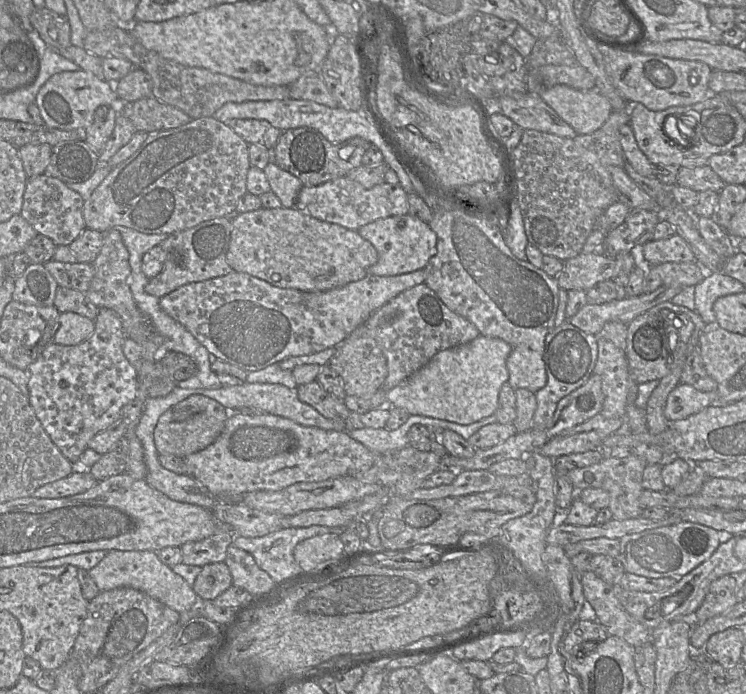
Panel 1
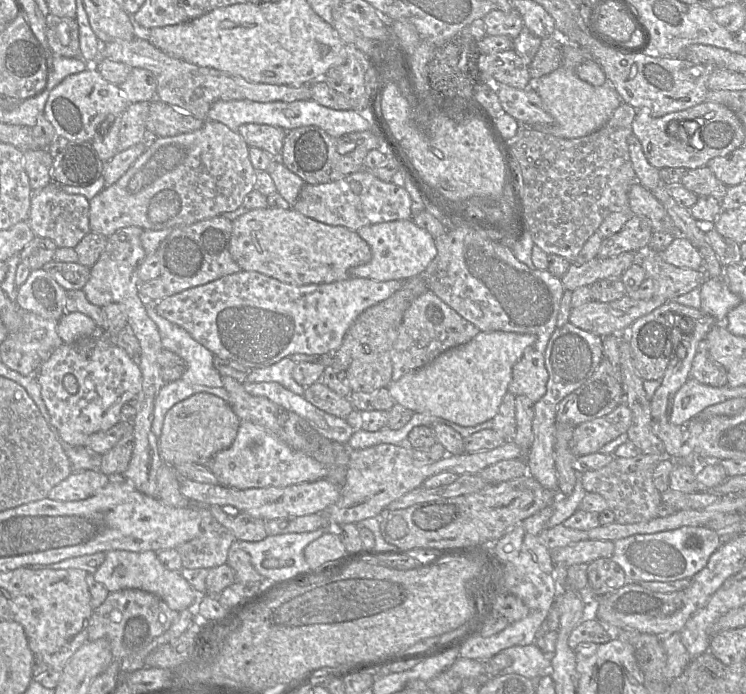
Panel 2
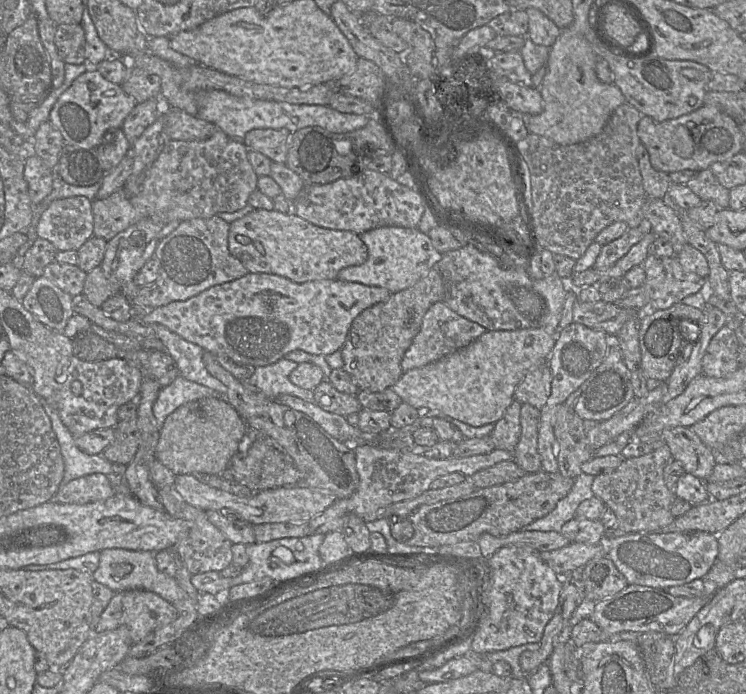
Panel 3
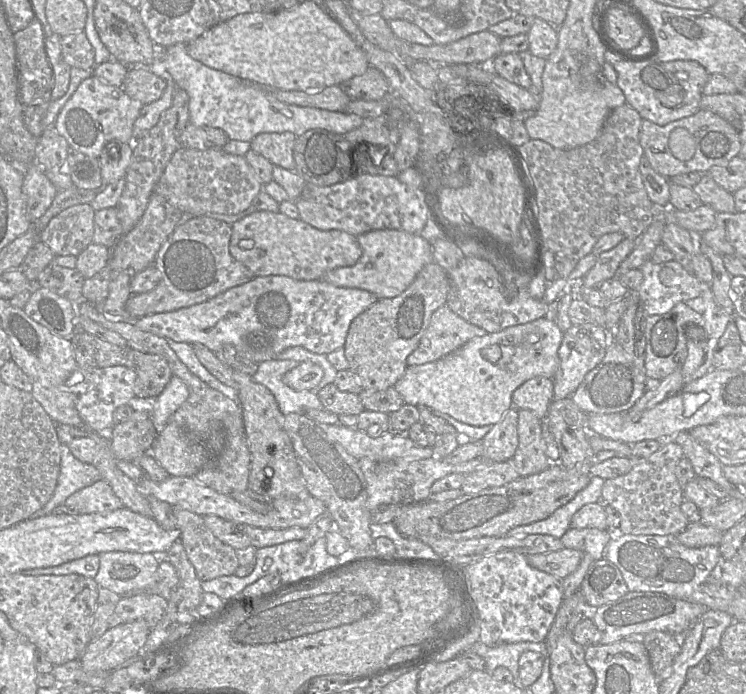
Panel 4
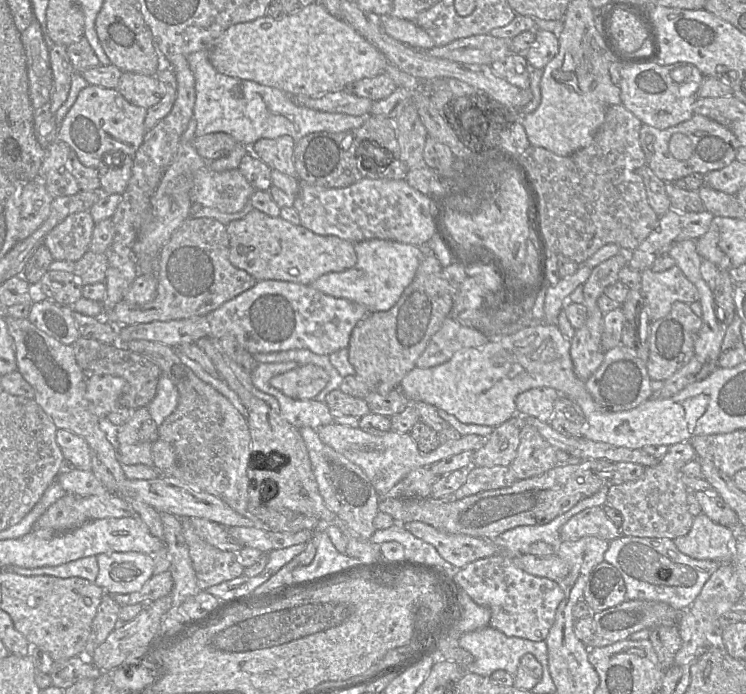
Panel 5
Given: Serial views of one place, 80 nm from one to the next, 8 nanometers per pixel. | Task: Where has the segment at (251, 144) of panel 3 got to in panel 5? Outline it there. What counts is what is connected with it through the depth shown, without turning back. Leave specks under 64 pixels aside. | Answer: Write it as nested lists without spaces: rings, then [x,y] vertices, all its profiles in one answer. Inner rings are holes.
[[[284,135],[274,139],[259,139],[250,147],[250,151],[271,169],[299,179],[293,160],[294,147],[294,139]]]

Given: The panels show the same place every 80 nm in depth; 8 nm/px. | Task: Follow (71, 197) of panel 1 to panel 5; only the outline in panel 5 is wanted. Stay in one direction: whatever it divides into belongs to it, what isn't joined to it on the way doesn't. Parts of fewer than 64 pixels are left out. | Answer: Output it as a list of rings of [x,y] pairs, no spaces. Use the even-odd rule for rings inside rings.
[[[90,211],[70,214],[48,233],[44,245],[54,260],[76,262],[90,250],[94,228]]]

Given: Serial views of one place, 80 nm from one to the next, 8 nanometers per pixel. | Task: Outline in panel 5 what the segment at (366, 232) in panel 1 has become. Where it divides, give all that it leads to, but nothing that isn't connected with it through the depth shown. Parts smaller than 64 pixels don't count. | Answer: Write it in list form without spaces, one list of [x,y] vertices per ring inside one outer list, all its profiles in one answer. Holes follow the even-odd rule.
[[[370,239],[354,243],[354,249],[357,262],[352,268],[324,274],[314,280],[311,287],[326,295],[364,305],[368,313],[391,309],[413,281],[424,257],[424,248],[392,240]]]

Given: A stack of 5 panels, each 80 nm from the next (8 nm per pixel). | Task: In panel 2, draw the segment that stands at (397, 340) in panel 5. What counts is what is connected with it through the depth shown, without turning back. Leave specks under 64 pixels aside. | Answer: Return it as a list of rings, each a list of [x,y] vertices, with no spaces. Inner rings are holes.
[[[423,273],[405,280],[401,289],[388,299],[364,310],[352,323],[347,331],[340,348],[333,353],[331,367],[345,373],[352,392],[373,392],[387,388],[392,381],[391,349],[397,337],[397,330],[402,322],[405,311],[411,303],[421,294],[428,291]]]

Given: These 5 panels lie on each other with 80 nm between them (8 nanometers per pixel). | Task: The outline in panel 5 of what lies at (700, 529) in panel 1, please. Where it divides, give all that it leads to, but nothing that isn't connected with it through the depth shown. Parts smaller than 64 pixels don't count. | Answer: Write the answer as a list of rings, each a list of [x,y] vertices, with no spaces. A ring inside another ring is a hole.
[[[624,535],[609,542],[604,560],[621,574],[626,586],[626,600],[660,601],[680,611],[693,604],[704,584],[720,566],[716,560],[699,560],[683,554],[670,538]]]

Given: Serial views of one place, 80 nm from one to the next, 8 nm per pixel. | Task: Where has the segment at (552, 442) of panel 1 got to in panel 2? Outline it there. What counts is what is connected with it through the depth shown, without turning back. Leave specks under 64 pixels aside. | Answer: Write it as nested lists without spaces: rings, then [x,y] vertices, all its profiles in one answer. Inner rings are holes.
[[[622,402],[609,414],[576,426],[571,440],[572,452],[576,457],[599,452],[604,445],[627,433],[631,421],[632,412]]]

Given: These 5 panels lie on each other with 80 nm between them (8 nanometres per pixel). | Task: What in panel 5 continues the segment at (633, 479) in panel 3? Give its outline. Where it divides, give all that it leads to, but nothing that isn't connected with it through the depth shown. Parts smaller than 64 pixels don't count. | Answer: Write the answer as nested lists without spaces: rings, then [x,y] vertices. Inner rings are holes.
[[[689,442],[669,446],[667,453],[635,481],[614,484],[609,487],[606,504],[619,510],[623,517],[621,534],[632,537],[670,538],[686,535],[693,524],[694,516],[687,506],[688,489],[680,479],[681,468],[697,459],[696,450]]]

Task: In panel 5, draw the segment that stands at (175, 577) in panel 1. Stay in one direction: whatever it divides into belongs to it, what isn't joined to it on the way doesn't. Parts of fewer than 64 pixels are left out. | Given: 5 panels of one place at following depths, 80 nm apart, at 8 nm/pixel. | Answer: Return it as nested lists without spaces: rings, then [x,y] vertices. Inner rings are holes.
[[[113,552],[98,554],[96,558],[99,571],[94,583],[110,595],[136,592],[140,590],[154,574],[155,557],[151,554]]]

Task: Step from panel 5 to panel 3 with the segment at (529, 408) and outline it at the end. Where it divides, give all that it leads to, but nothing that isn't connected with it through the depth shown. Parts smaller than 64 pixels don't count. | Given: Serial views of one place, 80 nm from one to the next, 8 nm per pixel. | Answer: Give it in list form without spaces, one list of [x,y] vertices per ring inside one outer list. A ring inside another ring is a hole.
[[[548,364],[541,365],[526,374],[514,392],[514,399],[521,404],[528,403],[541,410],[550,394],[552,373]]]

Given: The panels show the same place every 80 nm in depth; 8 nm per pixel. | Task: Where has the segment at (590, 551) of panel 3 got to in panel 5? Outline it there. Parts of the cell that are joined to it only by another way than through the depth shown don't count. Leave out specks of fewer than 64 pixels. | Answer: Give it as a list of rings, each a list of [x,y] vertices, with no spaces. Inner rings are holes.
[[[523,554],[512,559],[513,564],[528,574],[548,578],[555,582],[569,574],[569,566],[558,555],[535,556]]]

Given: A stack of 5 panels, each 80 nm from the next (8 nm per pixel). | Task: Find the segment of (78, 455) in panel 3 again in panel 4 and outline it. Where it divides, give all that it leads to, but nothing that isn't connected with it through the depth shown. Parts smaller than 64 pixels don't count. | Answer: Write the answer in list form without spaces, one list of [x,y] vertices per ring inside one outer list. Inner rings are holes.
[[[61,444],[61,464],[56,488],[49,501],[32,517],[52,513],[71,494],[99,478],[99,471],[94,465],[78,460],[66,445]]]

